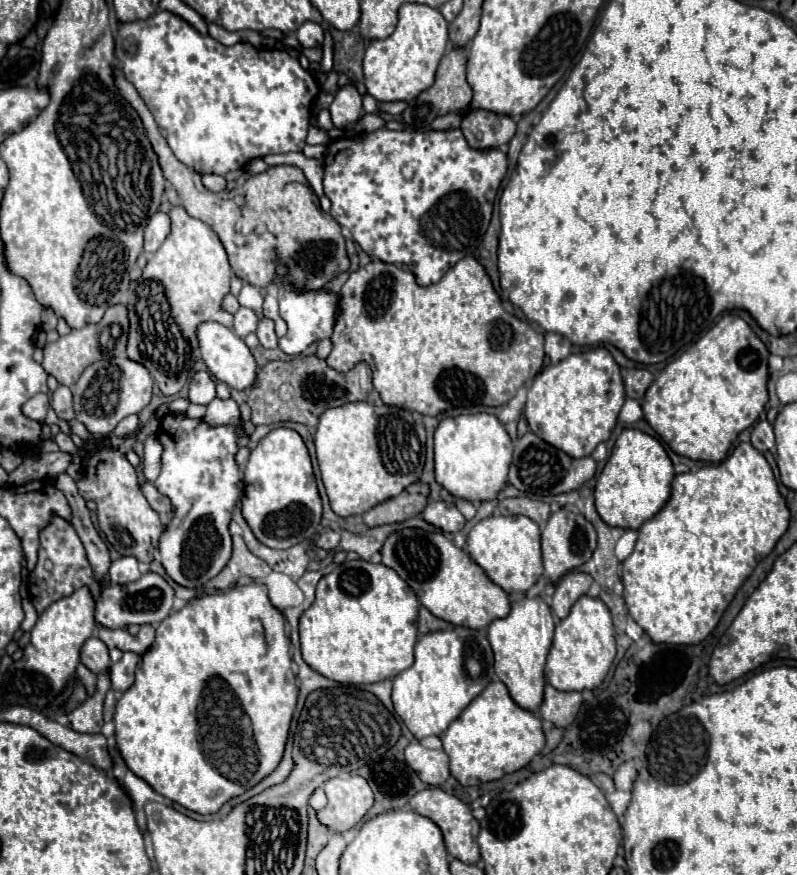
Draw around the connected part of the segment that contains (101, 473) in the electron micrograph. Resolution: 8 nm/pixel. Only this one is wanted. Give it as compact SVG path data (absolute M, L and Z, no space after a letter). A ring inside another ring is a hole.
M152 418L148 424L142 426L142 432L138 436L126 438L126 442L116 450L100 448L92 454L86 456L84 460L84 476L78 480L78 490L86 500L96 500L98 508L98 522L100 530L106 534L108 542L122 554L122 556L136 556L140 562L150 564L154 562L154 554L158 550L158 540L164 534L166 526L162 524L160 516L156 510L150 508L148 500L144 498L138 482L136 482L136 472L134 468L122 458L124 452L132 450L136 442L144 442L150 434L158 430L156 418Z

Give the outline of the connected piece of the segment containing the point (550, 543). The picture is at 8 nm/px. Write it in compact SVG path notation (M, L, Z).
M560 508L552 514L542 530L542 562L544 562L544 578L548 582L558 582L566 572L580 568L584 562L592 558L592 550L596 546L596 530L582 516L574 514L568 508Z

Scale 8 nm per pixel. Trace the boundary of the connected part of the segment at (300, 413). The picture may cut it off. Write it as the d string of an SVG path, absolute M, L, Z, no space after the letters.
M296 356L294 360L268 362L258 370L258 384L248 392L248 406L252 408L252 422L276 424L298 422L316 426L320 416L332 406L362 402L372 392L372 370L368 364L358 364L348 374L336 372L316 356Z

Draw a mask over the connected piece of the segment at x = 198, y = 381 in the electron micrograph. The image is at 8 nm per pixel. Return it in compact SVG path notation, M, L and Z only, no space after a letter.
M198 372L190 384L190 402L208 406L216 398L216 384L208 372Z

